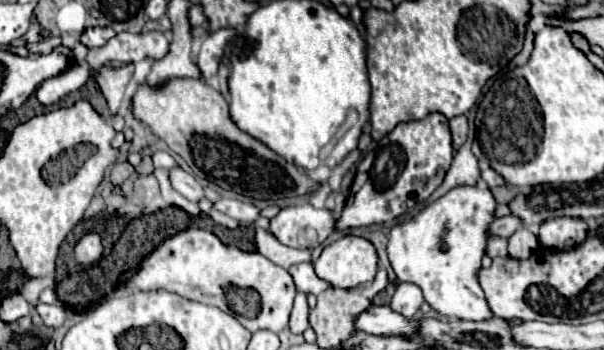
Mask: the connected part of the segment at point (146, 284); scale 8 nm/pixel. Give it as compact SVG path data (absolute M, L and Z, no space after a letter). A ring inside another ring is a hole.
M194 227L180 231L178 235L166 239L166 243L158 245L146 259L142 259L138 271L124 281L124 287L138 291L166 289L190 301L220 307L222 311L232 313L250 333L256 333L258 329L280 333L284 327L288 327L288 317L296 295L294 281L286 269L274 265L260 253L240 251L234 245L224 245L214 233ZM224 287L256 287L262 297L262 311L254 319L246 319L230 311L230 307L224 303Z

